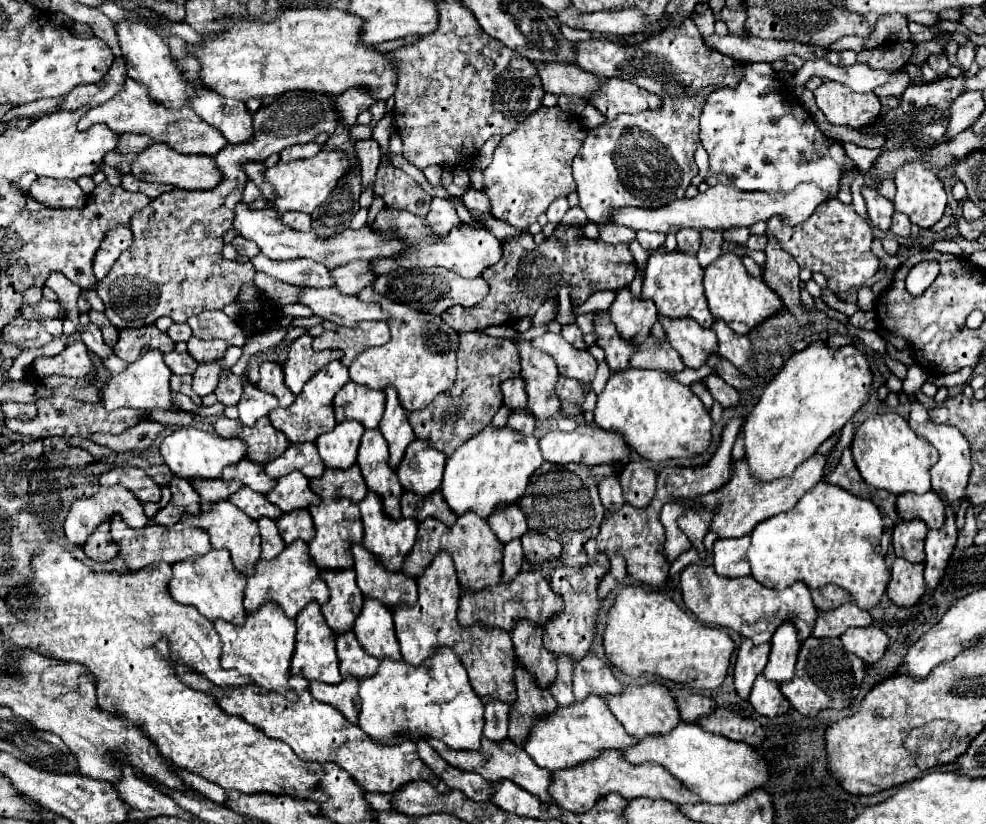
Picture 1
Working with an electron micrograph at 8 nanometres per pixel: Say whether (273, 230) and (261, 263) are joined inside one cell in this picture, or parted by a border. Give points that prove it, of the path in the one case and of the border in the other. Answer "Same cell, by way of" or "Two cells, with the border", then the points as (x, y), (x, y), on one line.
Two cells, with the border (260, 253), (276, 261), (287, 261), (300, 257), (311, 258), (311, 260), (325, 264), (330, 269)

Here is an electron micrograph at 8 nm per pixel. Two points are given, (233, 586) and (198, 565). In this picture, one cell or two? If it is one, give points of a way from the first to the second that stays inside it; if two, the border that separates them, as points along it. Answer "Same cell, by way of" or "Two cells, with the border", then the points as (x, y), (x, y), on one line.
Same cell, by way of (230, 588)

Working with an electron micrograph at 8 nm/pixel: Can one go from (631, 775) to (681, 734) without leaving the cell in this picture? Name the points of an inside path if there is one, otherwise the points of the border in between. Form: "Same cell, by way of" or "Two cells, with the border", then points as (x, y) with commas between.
Two cells, with the border (620, 751), (622, 757), (631, 764), (655, 763), (663, 766), (673, 778), (683, 783), (683, 786), (688, 788), (688, 791), (696, 794), (700, 801)

